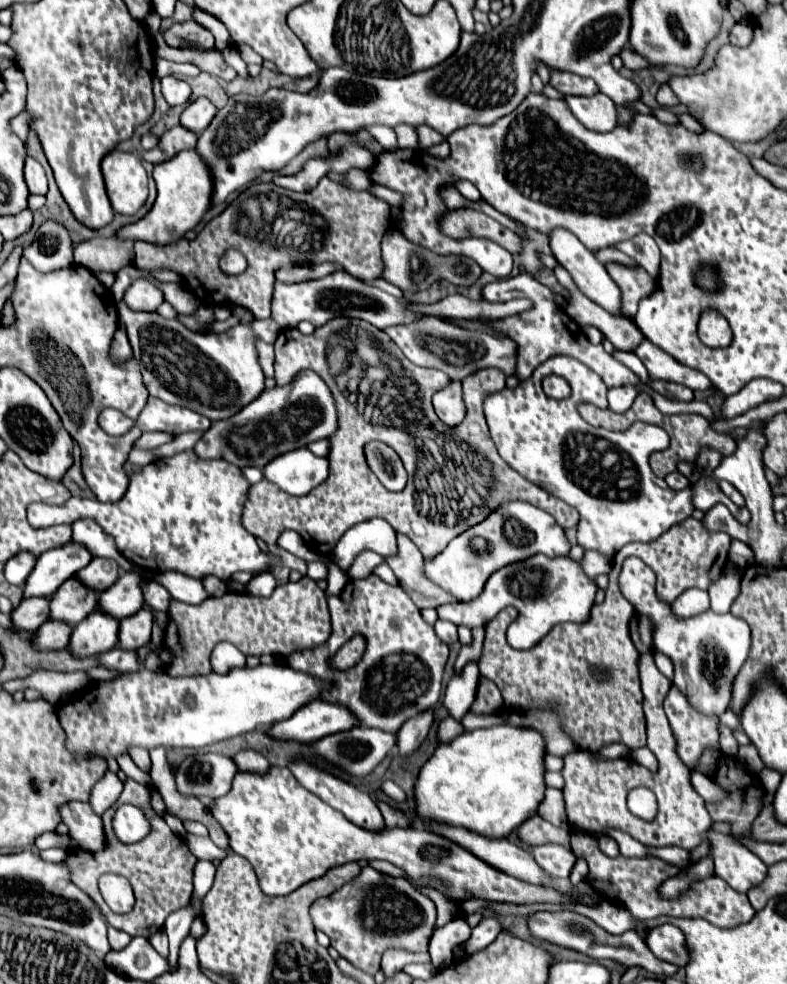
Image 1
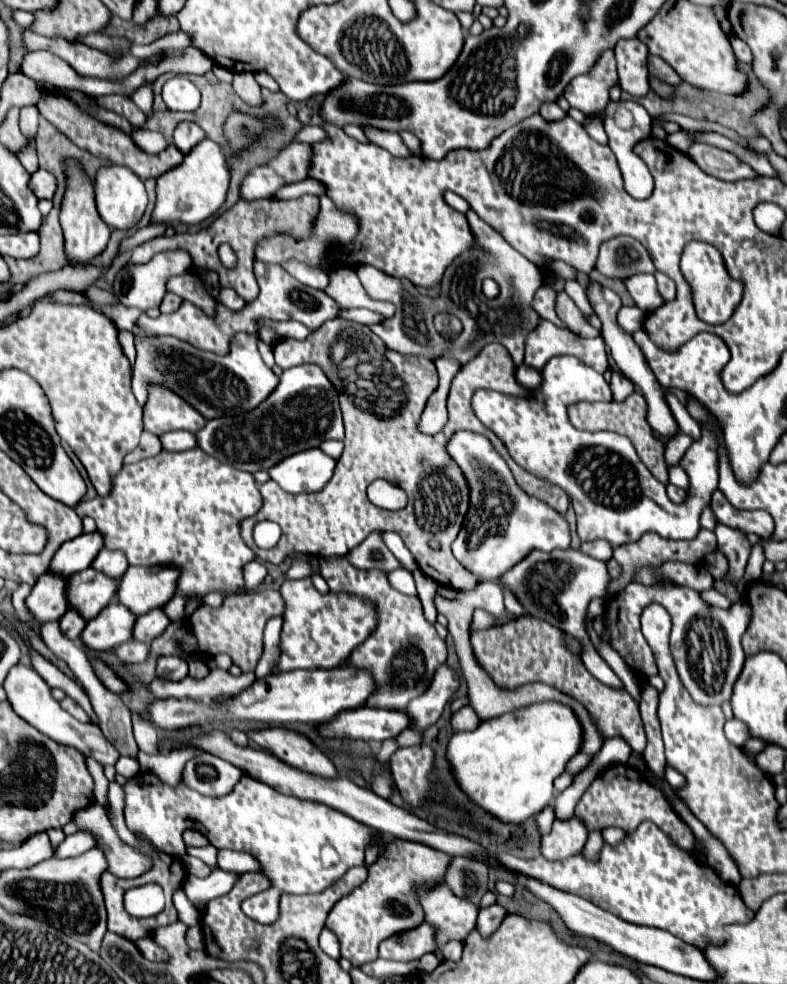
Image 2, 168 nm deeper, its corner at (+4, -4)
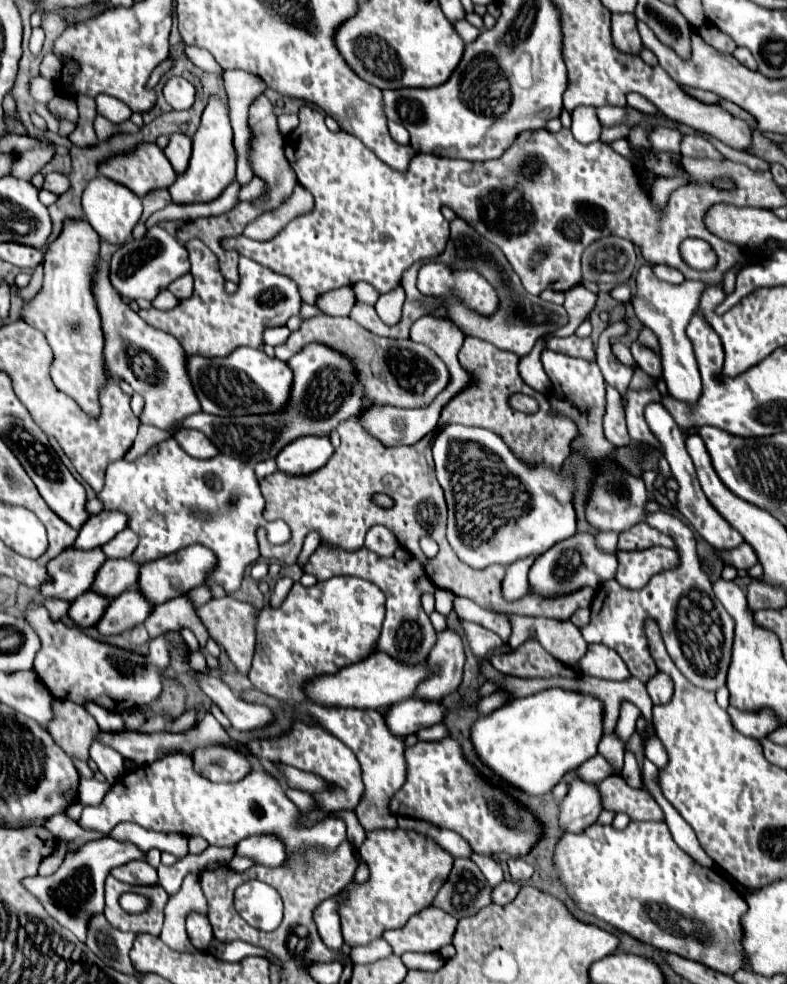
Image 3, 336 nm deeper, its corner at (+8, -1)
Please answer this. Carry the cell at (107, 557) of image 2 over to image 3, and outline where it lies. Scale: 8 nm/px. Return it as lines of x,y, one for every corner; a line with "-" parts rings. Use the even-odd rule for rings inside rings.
125,528
113,540
103,544
101,548
107,554
107,558
131,558
137,544
139,544
139,536
131,528

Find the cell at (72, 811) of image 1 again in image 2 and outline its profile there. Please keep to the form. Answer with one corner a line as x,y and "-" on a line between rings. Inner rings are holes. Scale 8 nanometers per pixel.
91,803
89,807
75,811
73,815
75,825
79,827
79,831
87,831
93,833
97,847
103,851
105,859
107,859
107,869
117,875
117,877
135,877
141,875
143,871
147,871
147,857
139,851
135,851
133,847
125,845
119,835
115,833
115,829
111,827
105,807

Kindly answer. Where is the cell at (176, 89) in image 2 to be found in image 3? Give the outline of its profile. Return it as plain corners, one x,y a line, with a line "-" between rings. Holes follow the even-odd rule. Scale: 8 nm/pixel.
169,78
163,88
163,96
175,110
187,110
193,106
195,88
191,88
191,82
183,78

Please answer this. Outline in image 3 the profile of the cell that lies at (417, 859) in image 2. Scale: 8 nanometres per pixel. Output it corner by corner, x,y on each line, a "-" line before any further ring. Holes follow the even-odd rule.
403,828
367,832
365,842
359,846
359,856
369,866
371,876
365,884
351,884
343,892
341,928
349,946
369,944
385,930
403,928
413,914
433,902
455,862
433,838

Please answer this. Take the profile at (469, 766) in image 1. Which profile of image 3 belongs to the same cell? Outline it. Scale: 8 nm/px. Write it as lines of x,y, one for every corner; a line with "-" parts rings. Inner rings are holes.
543,690
483,716
471,728
471,742
481,760
507,782
529,794
545,794
569,772
597,754
603,736
603,702
585,692

